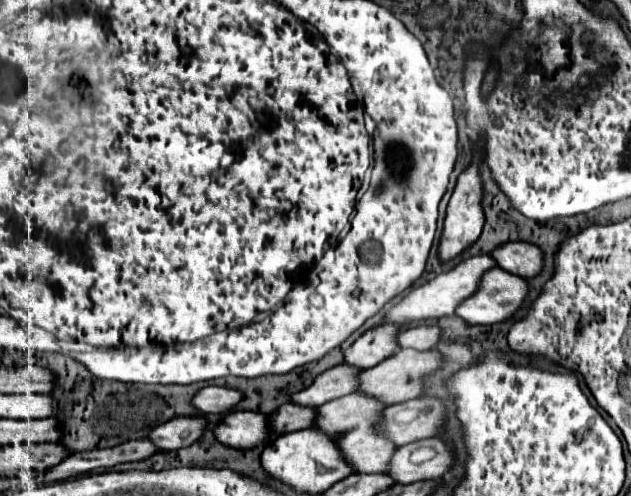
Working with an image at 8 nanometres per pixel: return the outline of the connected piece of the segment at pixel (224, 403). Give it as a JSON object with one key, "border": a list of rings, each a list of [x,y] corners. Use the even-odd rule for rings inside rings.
{"border":[[[209,385],[199,389],[191,397],[191,405],[201,413],[225,413],[225,411],[231,411],[241,399],[243,399],[243,393],[237,389]]]}

